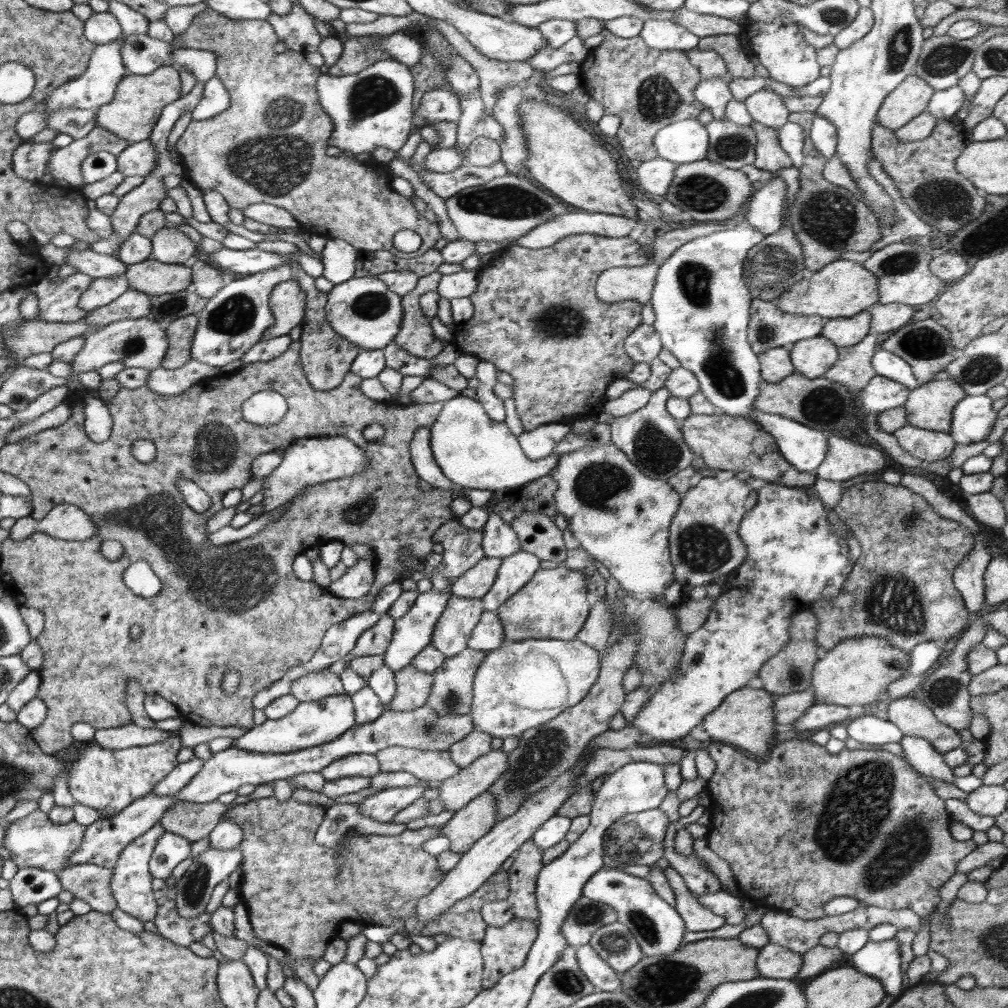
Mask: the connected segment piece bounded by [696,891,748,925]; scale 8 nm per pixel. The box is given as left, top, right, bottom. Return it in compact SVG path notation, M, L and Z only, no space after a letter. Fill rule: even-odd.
M719 891L714 894L702 894L696 896L696 900L708 908L710 912L718 916L726 917L726 923L738 925L746 919L746 912L742 910L742 897L736 897L727 891Z

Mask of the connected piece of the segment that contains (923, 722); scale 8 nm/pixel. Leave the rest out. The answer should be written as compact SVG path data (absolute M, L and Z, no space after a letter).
M918 697L891 701L886 719L893 722L904 735L924 738L942 755L962 744L959 731L940 722Z

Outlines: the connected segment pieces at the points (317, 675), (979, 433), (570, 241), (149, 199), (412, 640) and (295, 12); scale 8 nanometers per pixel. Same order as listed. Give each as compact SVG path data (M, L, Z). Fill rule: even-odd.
M328 667L312 671L292 681L290 694L299 702L320 700L330 695L346 694L340 675Z
M968 396L954 406L950 436L958 444L972 444L985 440L992 431L997 414L992 411L993 401L982 396Z
M570 234L562 237L558 242L546 248L524 248L518 244L506 247L497 254L490 264L481 268L481 272L477 274L477 290L469 298L473 305L473 315L469 322L459 325L456 329L453 339L453 345L456 346L461 353L470 353L478 357L482 361L490 361L496 365L500 371L508 372L514 378L512 390L514 390L513 402L515 409L519 414L520 422L523 426L523 432L530 432L542 424L562 423L573 424L575 421L583 417L594 418L596 414L602 413L606 406L606 388L611 382L618 379L618 374L622 374L622 378L632 370L634 361L625 352L625 343L627 337L642 324L641 306L635 302L618 302L608 303L597 298L595 287L597 286L598 278L604 270L609 270L612 267L634 267L645 266L651 262L650 254L643 240L631 239L628 236L620 238L608 238L607 236L598 236L595 234Z
M147 176L140 185L120 197L118 206L110 215L112 230L120 238L118 246L129 234L134 233L142 215L158 209L166 197L167 191L164 188L163 179Z
M436 589L428 590L428 592L418 593L417 599L410 607L410 610L400 619L394 622L391 642L382 655L384 663L390 666L392 671L396 672L405 666L411 664L411 660L423 649L431 644L432 631L446 608L448 599L452 593L441 593Z
M297 1L287 15L270 13L268 22L272 25L277 40L296 52L316 52L323 37L314 25L314 17L308 14Z

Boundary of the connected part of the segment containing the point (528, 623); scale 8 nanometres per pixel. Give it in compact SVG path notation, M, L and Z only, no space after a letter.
M559 566L552 569L539 568L536 574L514 593L497 610L504 639L519 641L522 639L554 639L570 641L576 639L590 614L590 605L586 598L588 584L578 570Z

